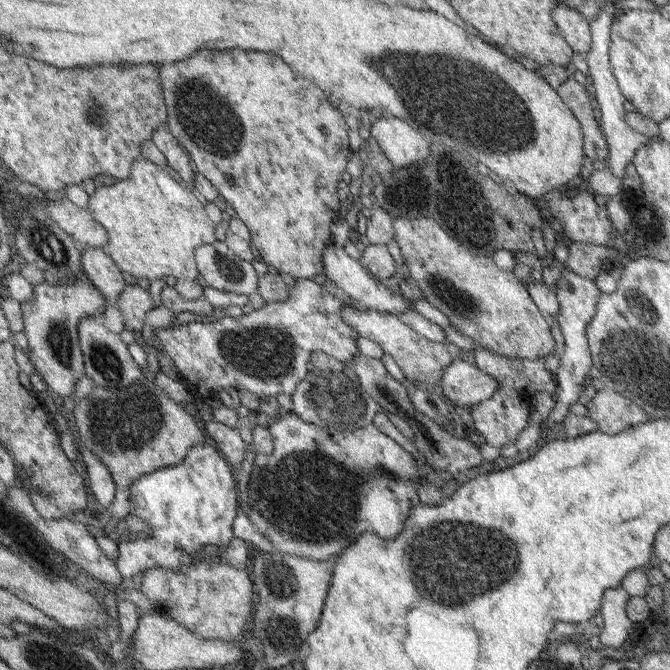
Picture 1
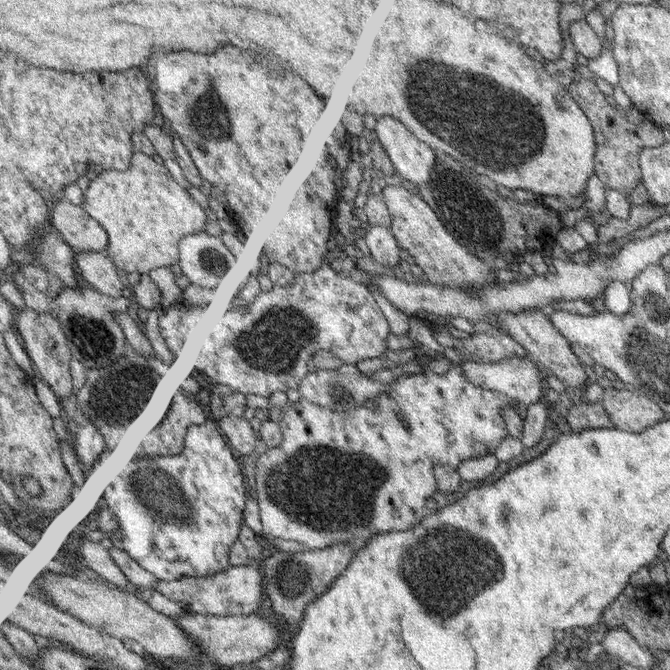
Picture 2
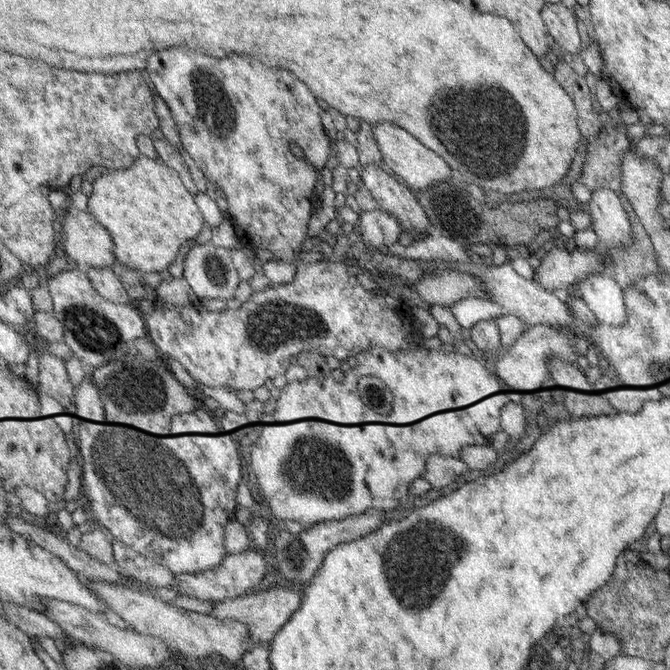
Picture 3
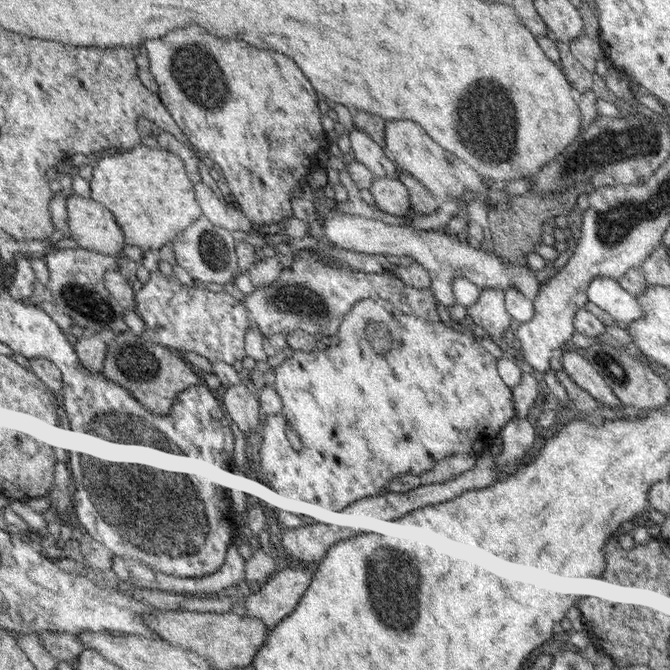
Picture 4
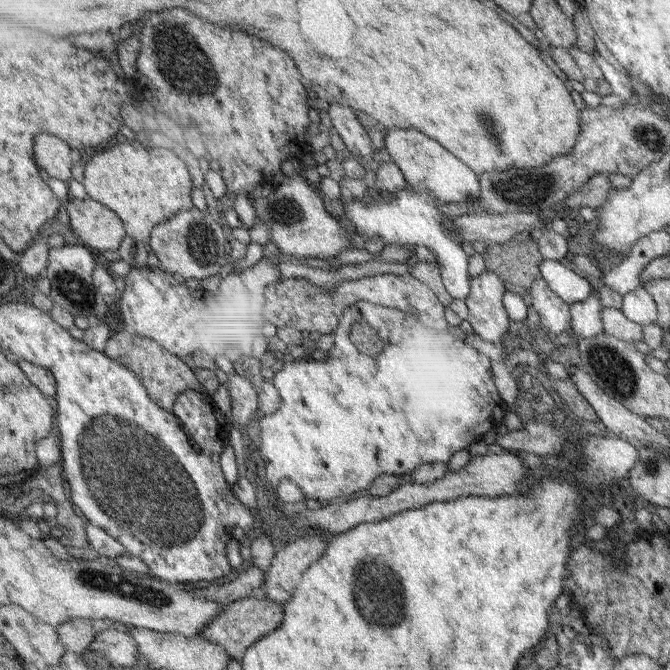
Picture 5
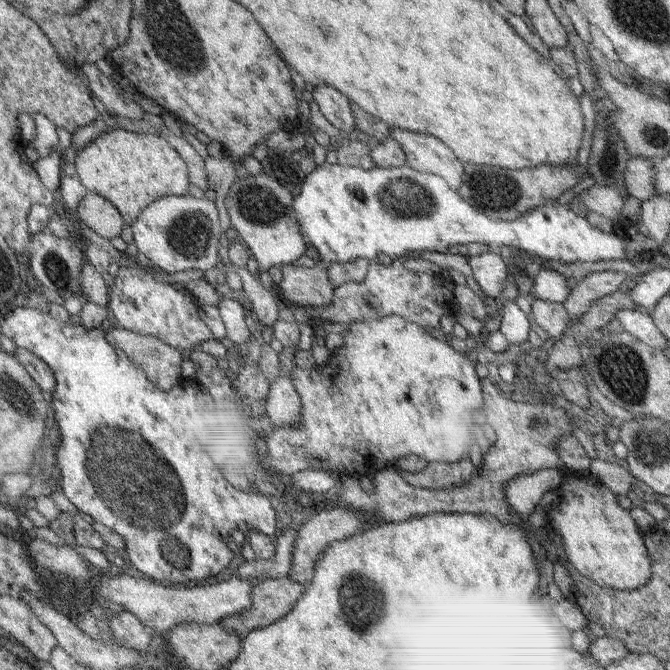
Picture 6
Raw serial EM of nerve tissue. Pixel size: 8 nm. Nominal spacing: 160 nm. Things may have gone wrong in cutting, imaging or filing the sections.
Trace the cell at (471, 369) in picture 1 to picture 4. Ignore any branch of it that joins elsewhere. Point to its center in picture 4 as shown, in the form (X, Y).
(622, 225)

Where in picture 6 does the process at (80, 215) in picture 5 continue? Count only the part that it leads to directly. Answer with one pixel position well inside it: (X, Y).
(98, 213)

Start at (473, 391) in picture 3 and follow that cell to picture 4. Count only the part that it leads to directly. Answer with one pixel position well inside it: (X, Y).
(362, 418)

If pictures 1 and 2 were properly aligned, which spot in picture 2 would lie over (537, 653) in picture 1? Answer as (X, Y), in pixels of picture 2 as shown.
(545, 658)

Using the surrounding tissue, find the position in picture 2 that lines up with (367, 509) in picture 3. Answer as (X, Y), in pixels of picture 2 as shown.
(374, 519)

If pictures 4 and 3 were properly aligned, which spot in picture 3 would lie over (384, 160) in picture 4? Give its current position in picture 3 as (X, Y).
(382, 171)

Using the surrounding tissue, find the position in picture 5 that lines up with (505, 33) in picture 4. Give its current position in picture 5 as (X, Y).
(503, 39)

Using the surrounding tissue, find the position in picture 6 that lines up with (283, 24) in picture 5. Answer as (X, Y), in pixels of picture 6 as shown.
(283, 24)

